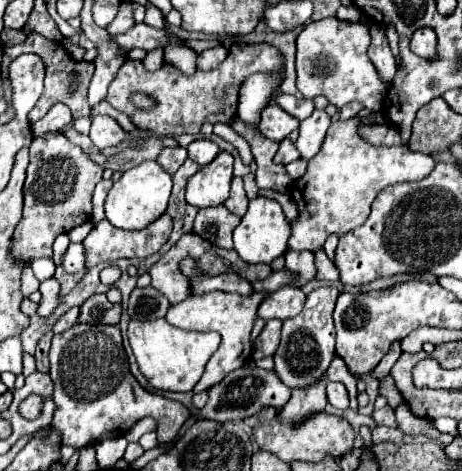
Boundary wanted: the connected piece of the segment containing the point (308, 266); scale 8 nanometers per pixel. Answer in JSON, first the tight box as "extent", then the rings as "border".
{"extent":[284,251,316,287],"border":[[[286,251],[284,259],[286,259],[284,269],[296,275],[294,287],[302,287],[314,279],[314,275],[316,275],[314,253],[310,253],[310,251]]]}

